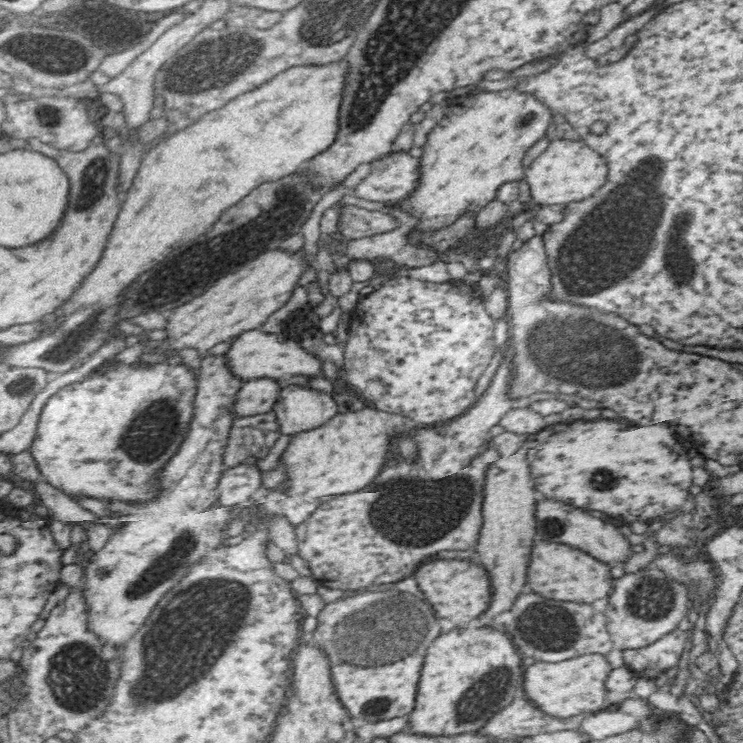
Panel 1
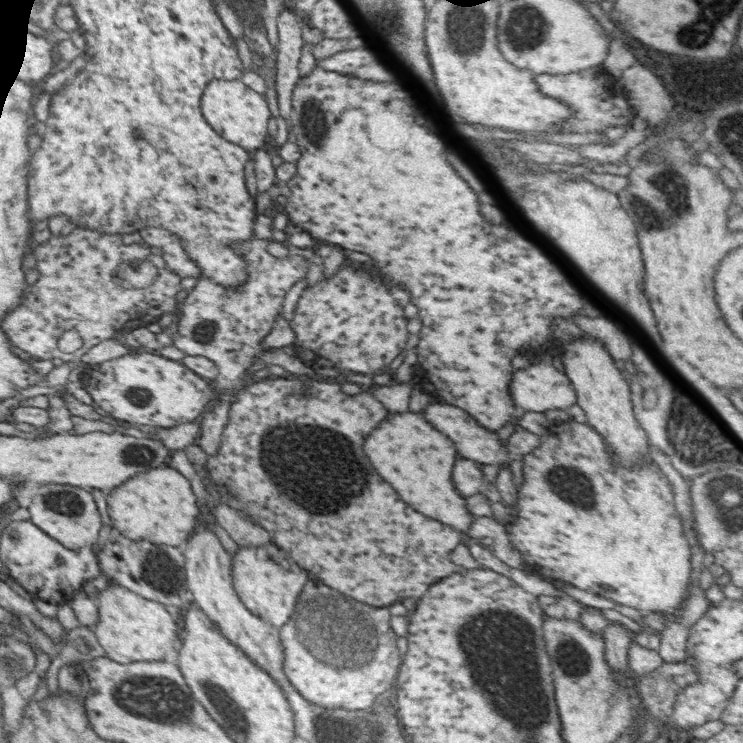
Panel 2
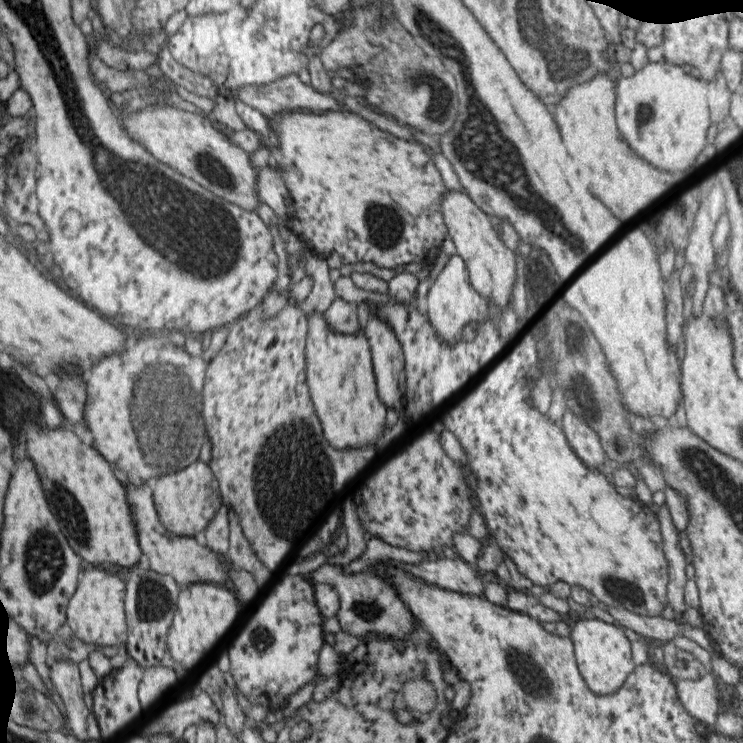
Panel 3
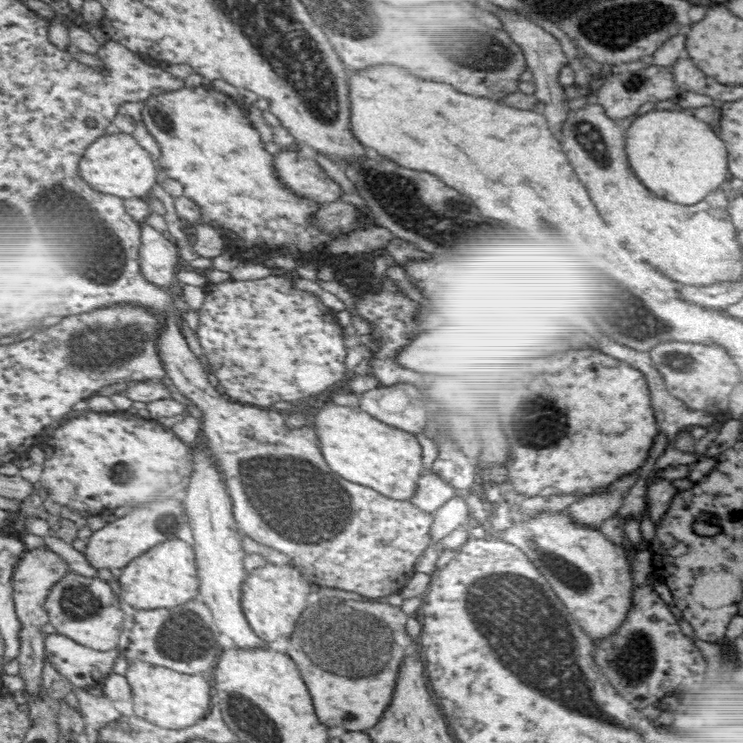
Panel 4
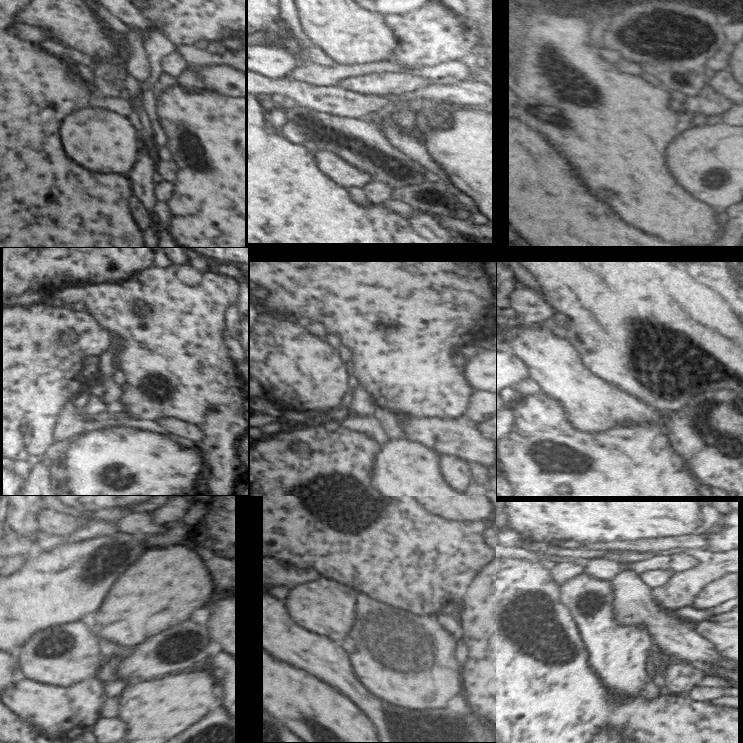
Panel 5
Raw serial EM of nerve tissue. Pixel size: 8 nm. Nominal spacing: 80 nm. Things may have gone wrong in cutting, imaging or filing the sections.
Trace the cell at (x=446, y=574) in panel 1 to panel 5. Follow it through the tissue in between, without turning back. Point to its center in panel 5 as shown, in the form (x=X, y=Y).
(x=325, y=607)

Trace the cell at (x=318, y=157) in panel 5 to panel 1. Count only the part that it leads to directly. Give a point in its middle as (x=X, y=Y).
(x=392, y=180)

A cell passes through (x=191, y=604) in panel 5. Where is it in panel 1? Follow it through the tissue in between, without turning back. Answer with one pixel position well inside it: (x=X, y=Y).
(x=558, y=571)

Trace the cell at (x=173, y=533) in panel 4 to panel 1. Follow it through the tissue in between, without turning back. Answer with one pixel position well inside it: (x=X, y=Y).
(x=558, y=522)

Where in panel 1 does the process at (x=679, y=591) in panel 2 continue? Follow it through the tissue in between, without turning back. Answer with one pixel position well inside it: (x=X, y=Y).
(x=103, y=435)

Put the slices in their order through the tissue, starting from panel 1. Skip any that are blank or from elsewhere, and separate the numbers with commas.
1, 4, 3, 2, 5

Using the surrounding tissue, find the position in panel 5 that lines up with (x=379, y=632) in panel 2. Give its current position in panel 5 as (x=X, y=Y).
(x=431, y=636)

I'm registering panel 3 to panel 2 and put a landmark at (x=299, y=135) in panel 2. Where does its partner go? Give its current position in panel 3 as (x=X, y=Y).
(x=597, y=590)

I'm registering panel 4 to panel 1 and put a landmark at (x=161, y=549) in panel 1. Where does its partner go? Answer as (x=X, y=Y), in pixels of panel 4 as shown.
(x=548, y=540)

